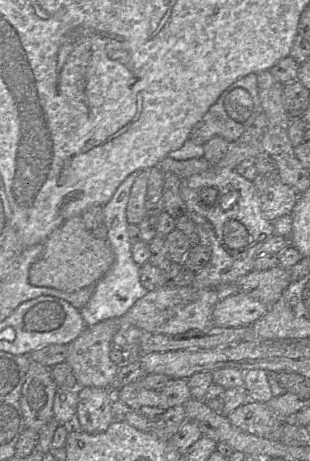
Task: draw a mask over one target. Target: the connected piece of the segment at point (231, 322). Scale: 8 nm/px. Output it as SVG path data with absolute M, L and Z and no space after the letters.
M238 291L221 301L213 310L213 325L220 327L250 326L262 317L269 305Z

